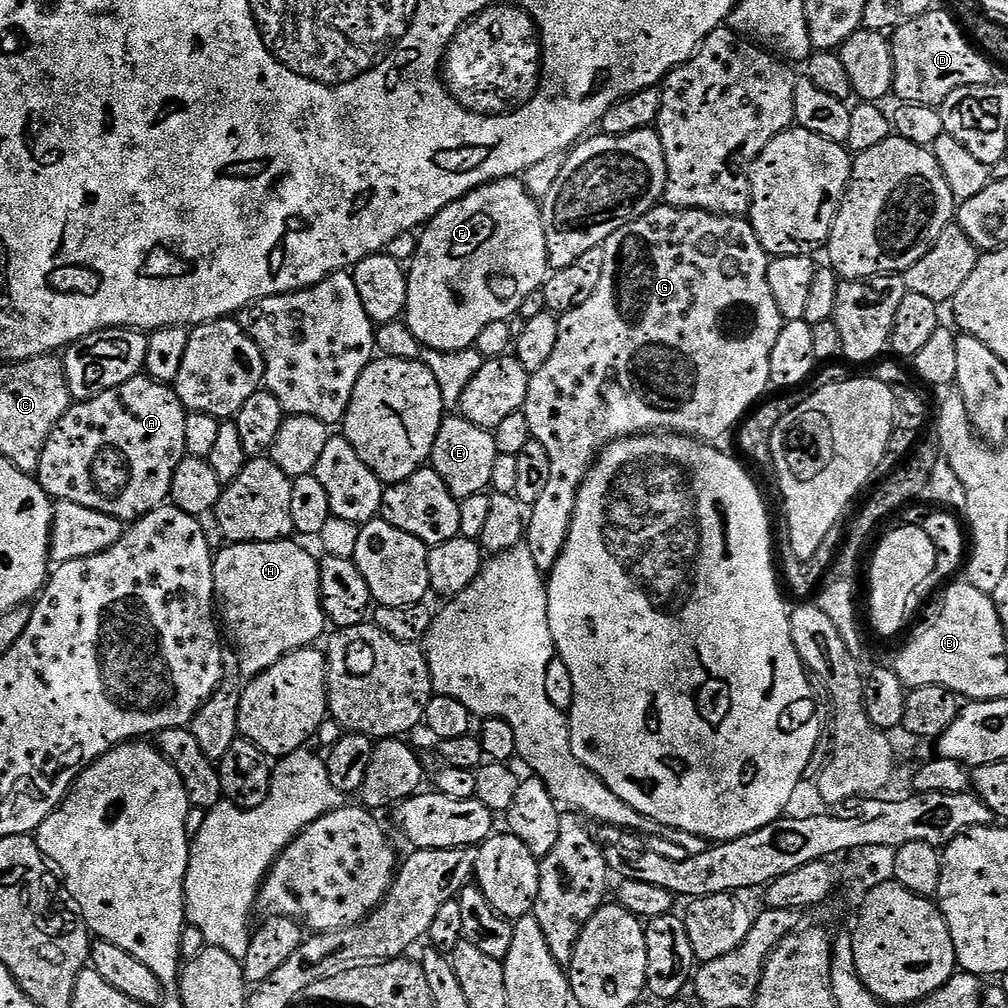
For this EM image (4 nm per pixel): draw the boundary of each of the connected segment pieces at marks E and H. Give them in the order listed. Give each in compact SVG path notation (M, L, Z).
M448 414L440 423L440 429L432 443L430 464L437 474L444 477L452 495L461 501L491 485L497 455L496 438L489 429L474 426L474 422L462 415Z
M285 538L261 544L229 543L224 546L228 548L215 553L212 573L218 612L223 627L226 632L228 627L240 651L240 668L247 674L264 672L288 653L315 645L316 639L325 635L326 617L320 601L320 564L294 541Z

